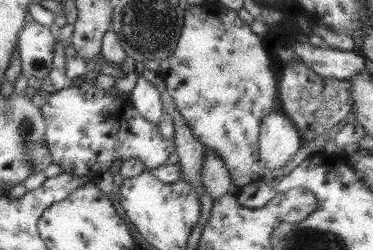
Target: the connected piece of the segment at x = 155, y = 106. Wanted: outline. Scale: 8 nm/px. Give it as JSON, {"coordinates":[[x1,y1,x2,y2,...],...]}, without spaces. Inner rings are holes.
{"coordinates":[[140,74,133,89,128,93,134,109,148,122,157,125,162,115,161,97,154,86]]}

